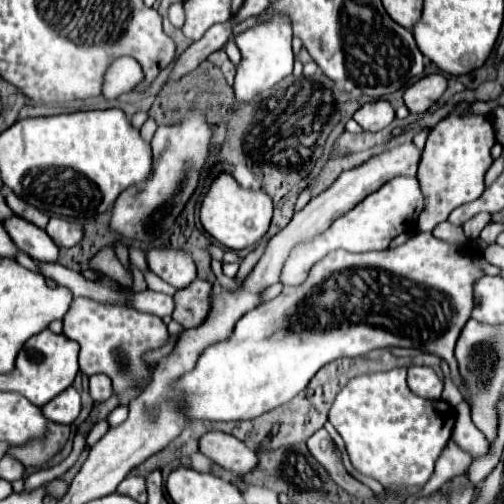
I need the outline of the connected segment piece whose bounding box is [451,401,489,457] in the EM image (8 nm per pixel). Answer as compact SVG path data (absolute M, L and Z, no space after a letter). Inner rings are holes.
M461 401L455 407L455 429L453 429L453 441L467 451L472 457L481 457L489 450L489 444L486 437L473 425L471 415L469 415L469 405L465 401Z

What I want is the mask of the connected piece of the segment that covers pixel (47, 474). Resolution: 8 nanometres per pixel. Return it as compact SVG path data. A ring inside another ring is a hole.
M73 451L73 453L71 453L63 463L59 463L57 467L51 467L51 469L39 469L39 471L31 473L31 475L25 479L25 491L33 491L33 489L37 489L37 487L43 485L43 483L49 483L49 481L61 477L61 475L75 463L77 457L79 457L79 455Z

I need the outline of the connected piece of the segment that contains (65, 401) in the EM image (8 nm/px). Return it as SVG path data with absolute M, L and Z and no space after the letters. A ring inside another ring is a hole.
M69 387L61 395L57 395L57 399L51 399L49 403L45 403L45 407L41 407L41 411L43 411L45 419L49 419L53 423L71 425L79 417L81 397L73 387Z

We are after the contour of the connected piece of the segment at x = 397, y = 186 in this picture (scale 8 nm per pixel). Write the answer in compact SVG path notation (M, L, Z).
M395 177L387 181L381 189L375 193L367 195L361 203L357 203L347 215L341 215L339 219L333 221L333 225L317 235L311 243L297 245L287 259L283 273L281 273L281 283L283 285L301 285L311 267L321 261L329 251L335 249L345 249L351 253L363 253L363 251L381 251L389 247L389 241L399 235L399 233L413 233L417 227L417 217L425 205L419 181L415 177Z

